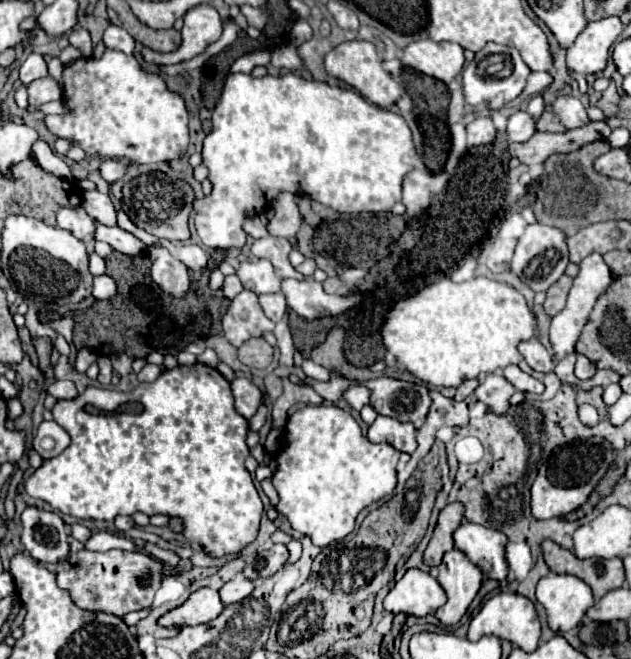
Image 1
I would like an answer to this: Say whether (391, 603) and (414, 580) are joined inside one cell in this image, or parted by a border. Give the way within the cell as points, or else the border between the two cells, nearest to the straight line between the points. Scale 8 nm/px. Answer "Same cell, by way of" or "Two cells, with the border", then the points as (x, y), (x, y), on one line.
Same cell, by way of (402, 589)

